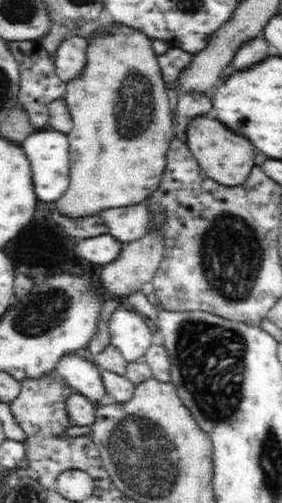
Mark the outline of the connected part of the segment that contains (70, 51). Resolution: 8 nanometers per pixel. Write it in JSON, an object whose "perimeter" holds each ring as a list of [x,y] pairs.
{"perimeter":[[[81,36],[63,39],[54,55],[54,64],[59,79],[65,82],[81,75],[87,63],[88,40]]]}

